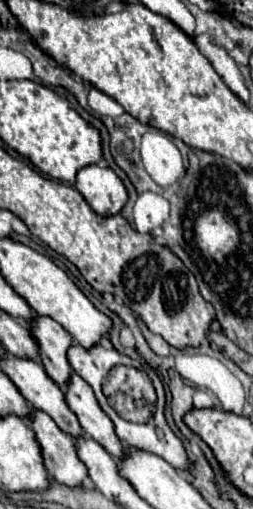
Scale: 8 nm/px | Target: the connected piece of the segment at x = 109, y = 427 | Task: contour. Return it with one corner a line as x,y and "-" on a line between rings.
72,374
64,392
68,406
78,416
84,432
92,436
100,446
104,446
104,450
114,458
124,458
124,444
114,432
112,420
98,406
98,400
94,398
90,386
86,386
78,374

